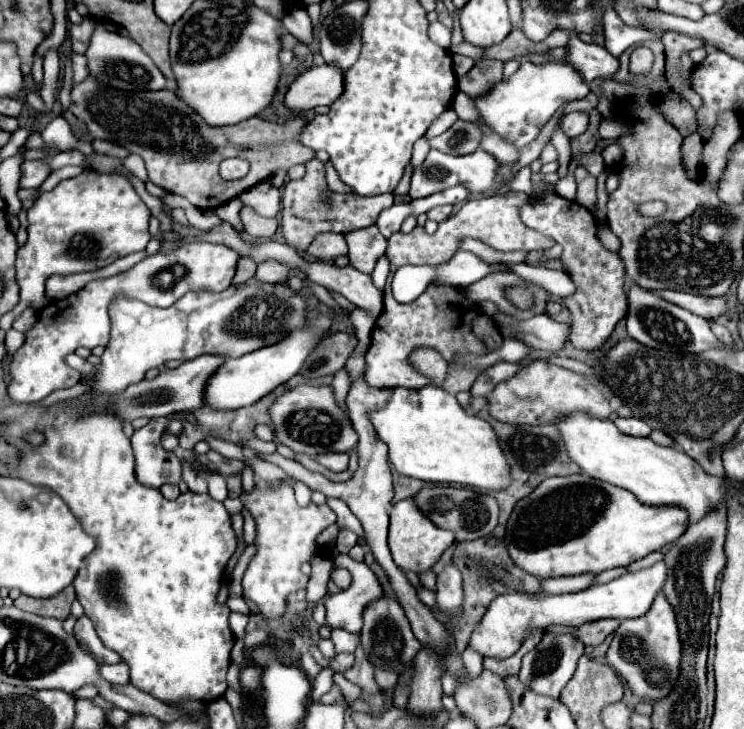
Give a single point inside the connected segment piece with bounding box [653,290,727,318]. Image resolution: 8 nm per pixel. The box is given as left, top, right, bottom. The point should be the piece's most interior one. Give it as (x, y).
(705, 307)

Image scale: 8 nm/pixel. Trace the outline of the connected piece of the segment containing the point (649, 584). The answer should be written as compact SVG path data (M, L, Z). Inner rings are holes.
M657 562L651 568L645 568L639 572L629 572L617 580L591 586L589 590L583 590L577 594L559 594L559 596L543 594L543 598L541 596L537 598L533 594L519 592L519 594L497 596L491 602L491 606L487 608L481 624L475 628L469 646L475 648L477 652L481 652L485 658L487 656L507 658L519 650L519 646L525 640L525 636L529 634L529 630L535 630L535 628L545 632L551 624L581 626L585 622L593 622L593 620L601 620L601 618L619 618L619 620L639 618L651 608L657 592L665 584L665 578L667 578L665 564Z

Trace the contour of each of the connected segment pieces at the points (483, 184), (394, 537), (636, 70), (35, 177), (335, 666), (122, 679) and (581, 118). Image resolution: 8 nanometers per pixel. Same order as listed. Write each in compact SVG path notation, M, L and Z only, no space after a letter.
M429 150L425 162L417 168L413 168L413 176L411 176L411 190L409 190L409 196L411 198L425 198L425 196L431 196L435 192L441 192L445 188L451 188L451 186L465 186L471 190L473 196L479 196L479 194L485 194L485 192L491 192L493 190L493 182L495 182L495 172L497 172L497 162L491 154L483 152L483 150L477 150L473 154L467 154L467 156L451 156L451 154L441 154L439 150Z
M413 498L401 500L391 510L391 524L389 524L389 548L393 554L393 560L399 568L411 570L411 572L425 572L433 568L433 564L439 560L439 556L455 542L455 534L451 530L441 530L433 526L425 514L417 510L417 504Z
M635 48L635 52L631 54L631 72L633 74L647 74L651 70L653 64L653 52L649 48Z
M31 160L31 162L23 162L21 164L21 180L19 186L21 188L39 188L45 178L49 176L49 166L43 160Z
M337 654L337 656L329 662L331 670L333 670L333 672L339 672L339 674L343 674L345 670L349 670L353 664L355 664L355 656L351 656L351 654Z
M119 662L119 664L113 664L113 666L99 666L99 672L111 684L127 684L129 682L127 662Z
M571 112L563 118L563 132L569 136L569 138L575 138L579 134L583 134L589 126L589 118L585 112Z

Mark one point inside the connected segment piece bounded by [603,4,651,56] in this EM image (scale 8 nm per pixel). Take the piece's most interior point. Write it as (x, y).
(618, 36)

